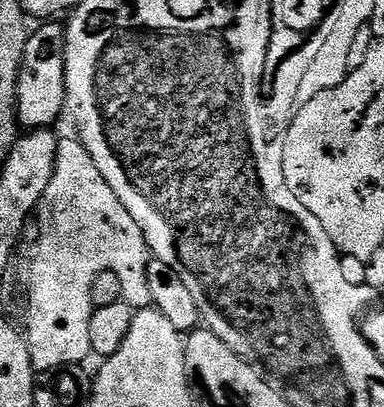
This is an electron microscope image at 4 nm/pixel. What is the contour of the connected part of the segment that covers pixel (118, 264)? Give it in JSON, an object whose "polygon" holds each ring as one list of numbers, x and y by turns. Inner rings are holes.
{"polygon":[[75,137,60,138,53,181,49,181,49,189,45,189,39,202,38,219,39,244,35,247,35,260,31,263,31,288,27,291,25,336,36,372,54,373,61,367,86,364,88,362,86,359,92,358,93,352,89,341,89,321,93,310,91,290,98,272,117,273,126,302,132,307,147,309,152,306,147,280,149,252,137,221,129,217,129,209,121,205,117,193,113,193,105,177,101,177,101,169,93,165,93,157,89,157,85,145]]}

